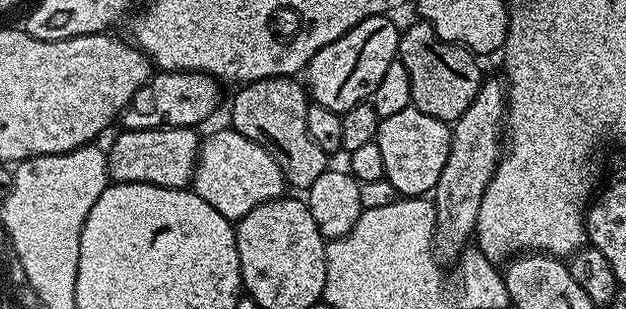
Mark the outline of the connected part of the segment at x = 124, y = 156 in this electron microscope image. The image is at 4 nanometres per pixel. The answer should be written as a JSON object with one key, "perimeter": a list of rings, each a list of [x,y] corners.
{"perimeter":[[[154,127],[144,131],[120,130],[107,152],[107,173],[117,183],[152,183],[158,187],[186,188],[195,178],[200,132],[194,127]]]}

